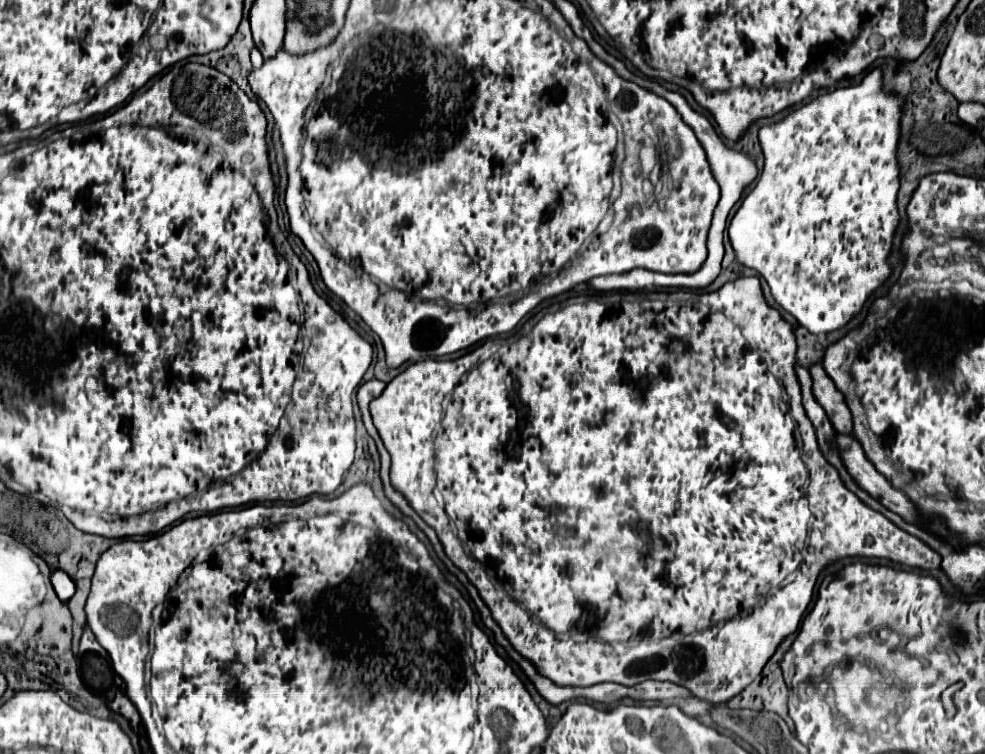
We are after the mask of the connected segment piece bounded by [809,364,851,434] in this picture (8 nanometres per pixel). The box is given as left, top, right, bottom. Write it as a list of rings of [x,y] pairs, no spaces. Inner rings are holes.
[[[821,364],[809,366],[811,378],[813,378],[813,392],[815,400],[825,408],[827,418],[831,420],[833,428],[843,434],[851,434],[851,412],[843,400],[843,394],[835,388],[833,380],[827,376]]]

